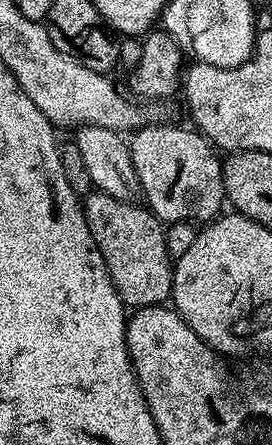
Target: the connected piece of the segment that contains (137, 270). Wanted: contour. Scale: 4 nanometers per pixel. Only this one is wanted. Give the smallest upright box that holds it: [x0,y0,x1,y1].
[82,193,173,308]

